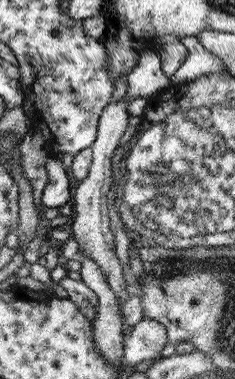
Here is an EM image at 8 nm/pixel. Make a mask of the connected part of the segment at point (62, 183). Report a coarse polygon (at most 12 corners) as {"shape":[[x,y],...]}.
{"shape":[[59,158],[44,162],[44,209],[70,202],[68,177]]}

